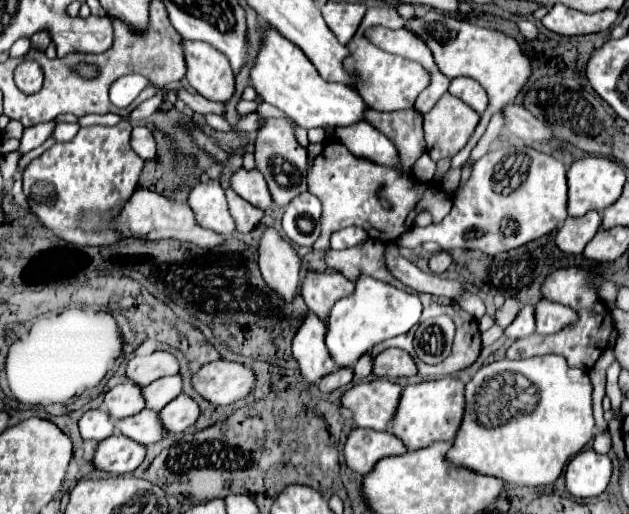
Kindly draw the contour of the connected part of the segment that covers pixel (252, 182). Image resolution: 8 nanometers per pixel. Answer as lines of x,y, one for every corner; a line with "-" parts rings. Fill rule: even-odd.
238,168
230,178
230,186
238,196
242,196
246,202
250,202
256,208
272,206
272,198
268,194
268,186
264,182
264,176
256,170

